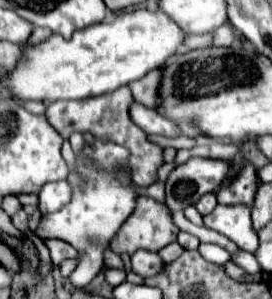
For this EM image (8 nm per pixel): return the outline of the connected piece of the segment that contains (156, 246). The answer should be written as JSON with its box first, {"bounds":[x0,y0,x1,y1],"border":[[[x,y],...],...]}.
{"bounds":[113,197,179,255],"border":[[[151,197],[137,199],[137,211],[129,215],[123,223],[117,239],[113,239],[115,253],[133,255],[139,249],[147,249],[157,253],[165,245],[177,239],[179,229],[171,221],[171,213],[165,205],[157,203]]]}

